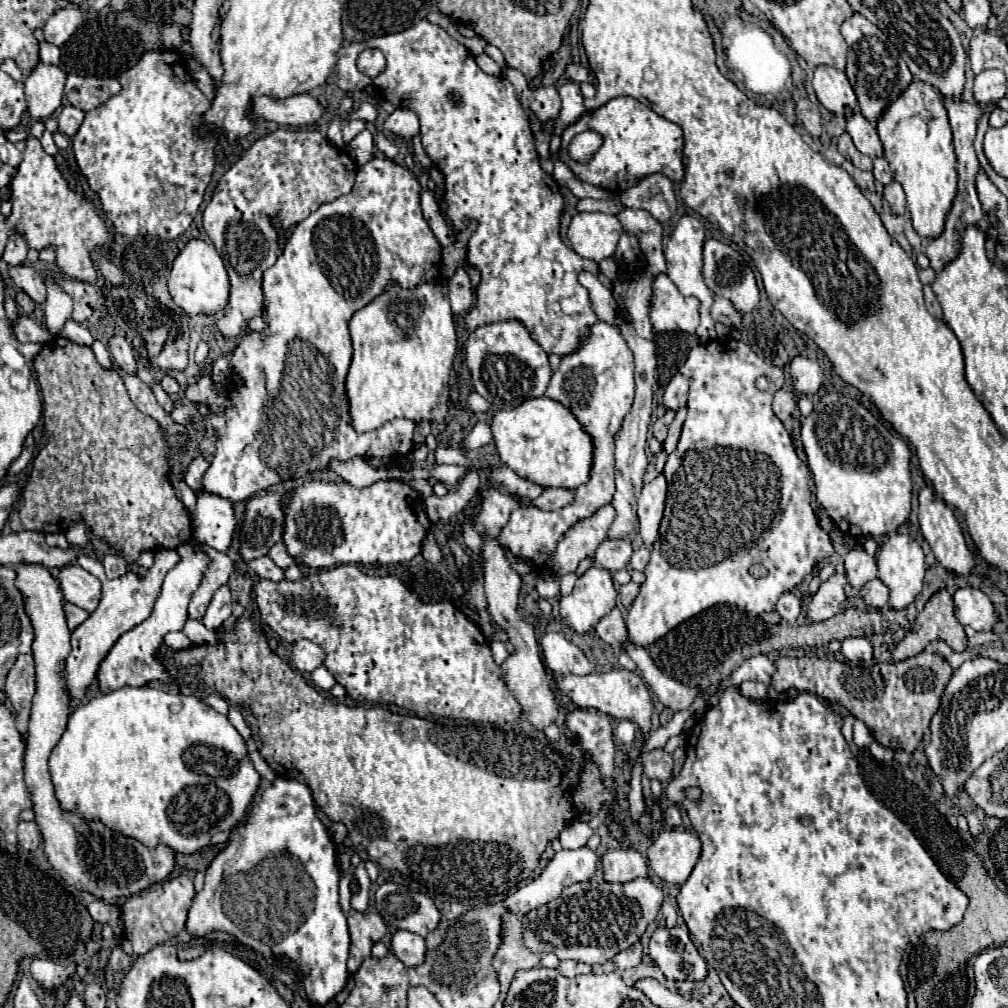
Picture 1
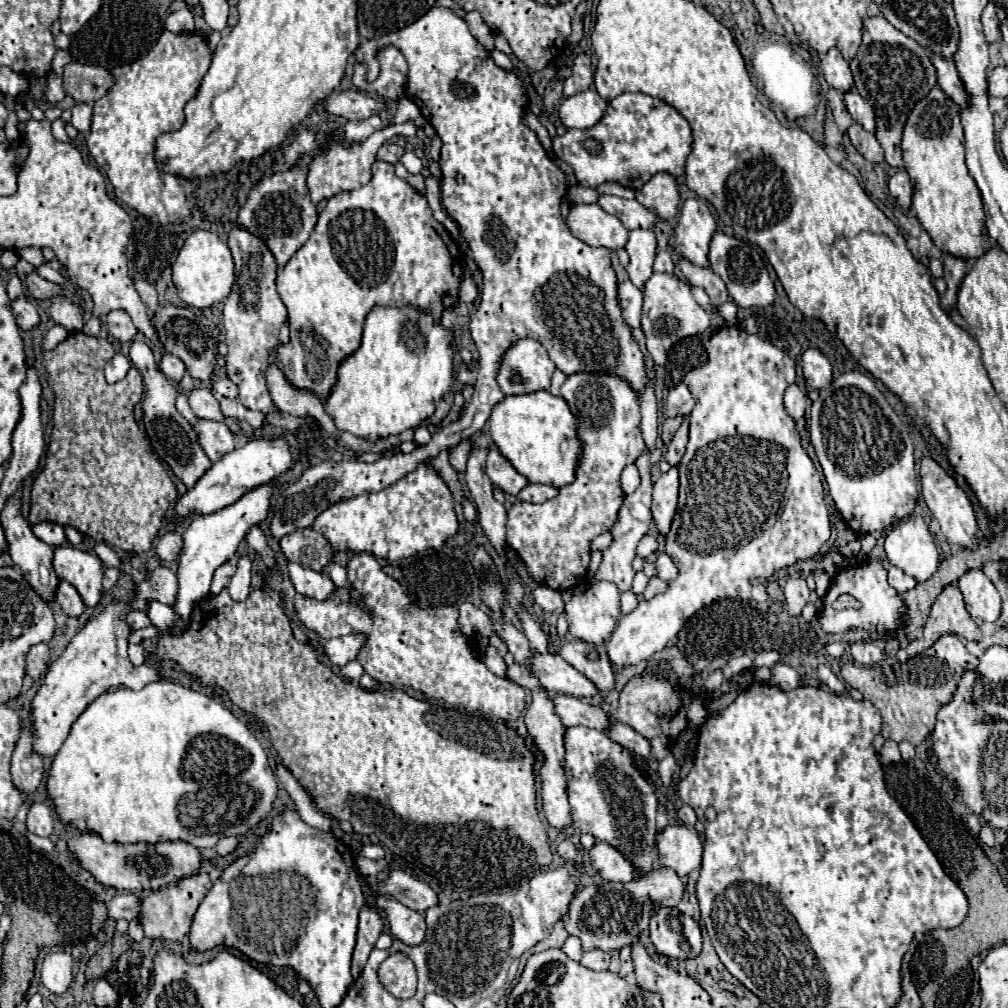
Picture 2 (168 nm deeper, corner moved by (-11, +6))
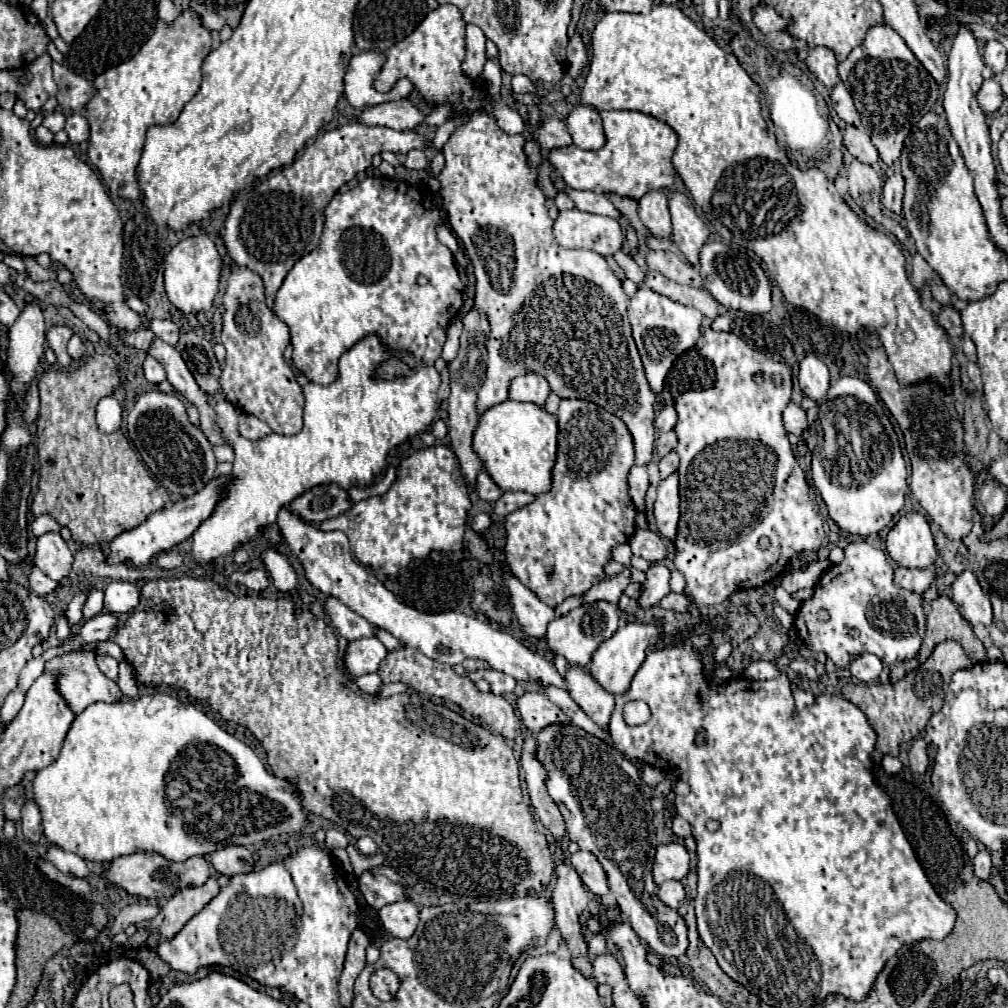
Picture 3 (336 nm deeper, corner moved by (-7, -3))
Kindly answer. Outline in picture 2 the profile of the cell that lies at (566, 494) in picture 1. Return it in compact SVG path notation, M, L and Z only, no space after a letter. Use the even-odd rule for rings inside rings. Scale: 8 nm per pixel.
M528 484L526 488L522 488L516 498L518 500L524 500L524 502L544 502L544 500L550 500L552 496L556 496L558 488L552 488L552 486L544 486L544 484Z

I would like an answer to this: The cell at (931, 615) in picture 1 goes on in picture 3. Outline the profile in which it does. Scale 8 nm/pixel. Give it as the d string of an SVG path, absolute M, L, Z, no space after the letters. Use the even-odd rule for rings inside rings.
M940 595L930 603L926 621L928 629L924 635L924 645L918 653L920 663L924 663L930 657L932 649L946 639L958 641L974 663L982 663L986 659L986 649L982 641L974 635L970 623L958 613L956 603L948 595Z

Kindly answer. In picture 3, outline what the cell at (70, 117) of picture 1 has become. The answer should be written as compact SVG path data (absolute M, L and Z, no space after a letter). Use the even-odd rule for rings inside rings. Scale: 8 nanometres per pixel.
M74 113L74 115L70 115L66 119L64 131L68 133L68 137L70 137L72 143L84 143L90 137L90 133L88 133L88 121L86 121L86 117L82 117L78 113Z

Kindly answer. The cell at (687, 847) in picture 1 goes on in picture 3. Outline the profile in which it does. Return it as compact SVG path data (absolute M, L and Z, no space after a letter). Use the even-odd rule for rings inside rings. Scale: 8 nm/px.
M668 843L668 845L658 845L656 849L656 859L654 859L654 883L660 885L668 879L684 879L690 869L690 855L684 845L680 843Z

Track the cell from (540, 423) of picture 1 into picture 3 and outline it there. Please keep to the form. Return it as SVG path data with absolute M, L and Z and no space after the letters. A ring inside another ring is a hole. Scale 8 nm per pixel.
M504 401L480 415L474 433L474 451L482 459L494 483L504 491L526 491L532 495L552 489L552 465L556 463L558 419L540 405Z

